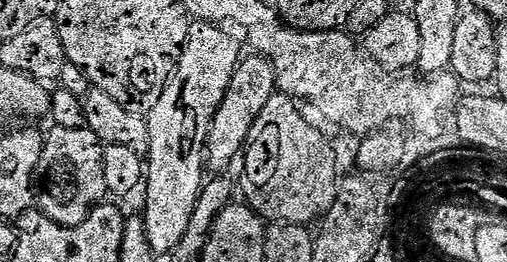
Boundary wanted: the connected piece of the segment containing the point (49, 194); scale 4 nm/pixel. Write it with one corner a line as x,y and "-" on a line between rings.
50,127
45,136
43,154
33,171
33,190
37,207
51,222
64,228
79,226
91,210
106,199
109,187
103,178
105,145
90,128

